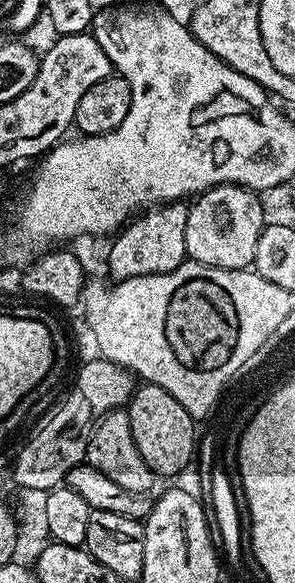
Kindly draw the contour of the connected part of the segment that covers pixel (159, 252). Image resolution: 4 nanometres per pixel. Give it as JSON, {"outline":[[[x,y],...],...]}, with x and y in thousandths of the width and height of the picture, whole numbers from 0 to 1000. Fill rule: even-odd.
{"outline":[[[542,348],[434,379],[386,401],[359,448],[359,467],[376,467],[390,482],[420,482],[478,472],[569,468],[614,458],[637,446],[627,424],[634,362],[637,353],[620,348]]]}

